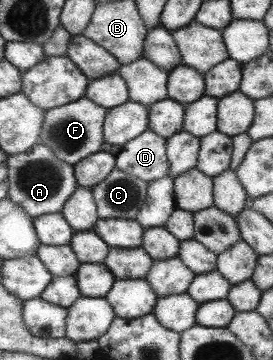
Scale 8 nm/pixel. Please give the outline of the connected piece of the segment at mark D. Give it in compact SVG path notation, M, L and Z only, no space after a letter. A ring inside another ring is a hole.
M147 129L114 150L115 169L143 182L169 175L166 159L166 138Z

